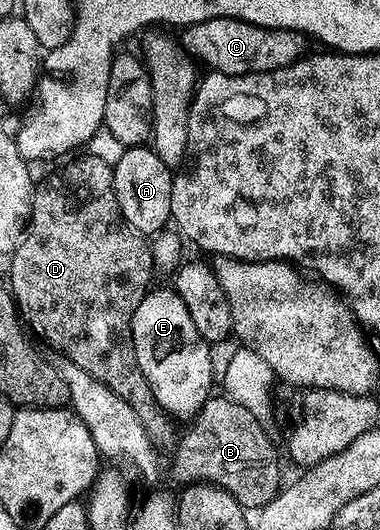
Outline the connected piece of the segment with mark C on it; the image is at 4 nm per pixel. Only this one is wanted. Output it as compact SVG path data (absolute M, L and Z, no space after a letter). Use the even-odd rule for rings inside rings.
M219 17L187 26L183 30L182 44L199 62L205 61L209 70L217 73L250 75L265 73L292 65L305 56L309 38L293 29L267 29L236 17Z

